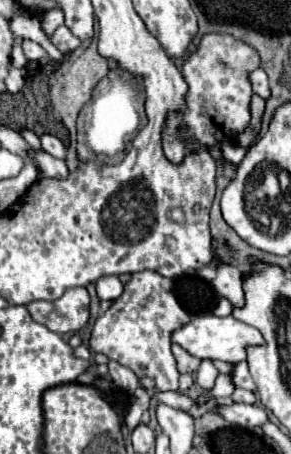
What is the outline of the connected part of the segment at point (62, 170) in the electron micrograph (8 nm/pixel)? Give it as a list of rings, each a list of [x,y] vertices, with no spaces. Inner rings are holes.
[[[35,151],[35,161],[41,167],[41,177],[53,177],[53,179],[65,179],[69,175],[69,169],[65,161],[59,161],[51,157],[45,151]]]

